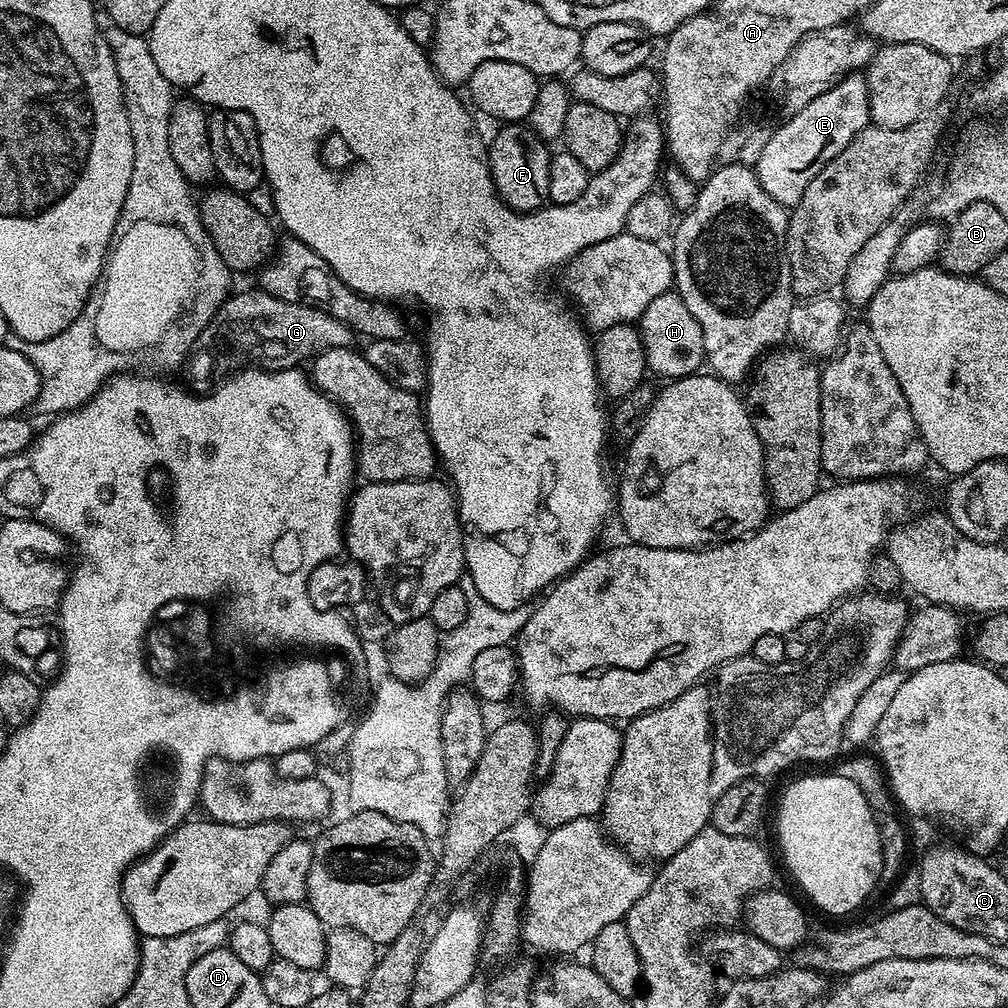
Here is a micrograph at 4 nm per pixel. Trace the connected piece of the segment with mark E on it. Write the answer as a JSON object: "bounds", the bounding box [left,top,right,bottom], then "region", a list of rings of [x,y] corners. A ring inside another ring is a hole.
{"bounds":[754,72,870,210],"region":[[[851,72],[838,81],[826,94],[818,94],[802,110],[783,121],[781,128],[772,128],[766,146],[754,161],[754,171],[762,190],[774,198],[786,210],[796,207],[798,198],[806,194],[806,186],[814,182],[814,174],[822,170],[846,146],[858,132],[869,127],[870,98],[868,97],[868,78],[860,72]]]}

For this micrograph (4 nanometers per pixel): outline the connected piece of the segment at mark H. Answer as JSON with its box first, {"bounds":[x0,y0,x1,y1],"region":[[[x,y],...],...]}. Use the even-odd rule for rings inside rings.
{"bounds":[638,290,705,378],"region":[[[675,290],[666,294],[658,294],[650,306],[646,306],[638,321],[640,337],[646,350],[649,369],[664,378],[691,376],[697,371],[699,364],[705,363],[704,343],[702,342],[702,326],[690,310],[686,310],[686,302]]]}

